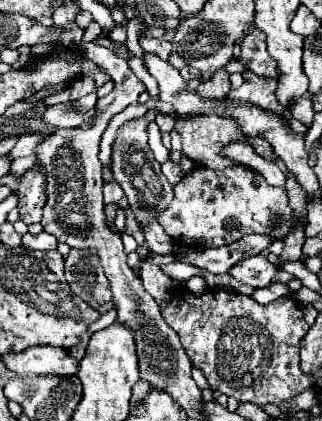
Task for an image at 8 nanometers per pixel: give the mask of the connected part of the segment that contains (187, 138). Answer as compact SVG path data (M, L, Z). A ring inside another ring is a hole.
M200 116L200 118L196 118L196 120L178 120L178 122L176 122L176 130L178 130L180 138L182 138L182 152L184 152L184 156L188 156L190 160L194 160L194 162L198 162L198 164L202 164L202 166L206 166L206 168L210 168L210 170L214 170L214 172L222 172L222 170L226 170L226 168L238 164L238 162L234 162L234 160L230 160L230 158L226 158L226 156L222 154L222 150L224 150L228 144L232 144L232 142L248 142L258 156L262 156L262 158L266 158L266 160L270 160L270 162L276 162L276 160L278 160L278 156L274 154L274 150L272 150L272 146L268 144L266 138L262 138L262 136L246 136L246 134L242 132L240 124L238 124L234 118Z

